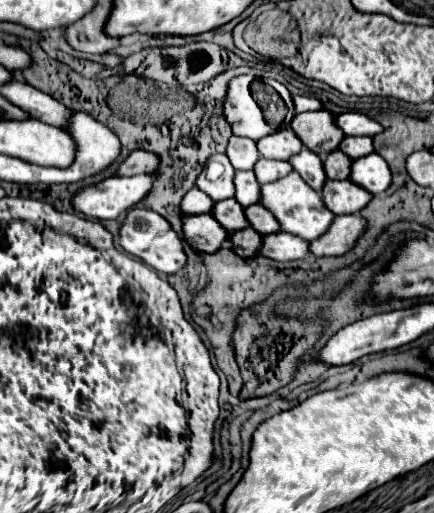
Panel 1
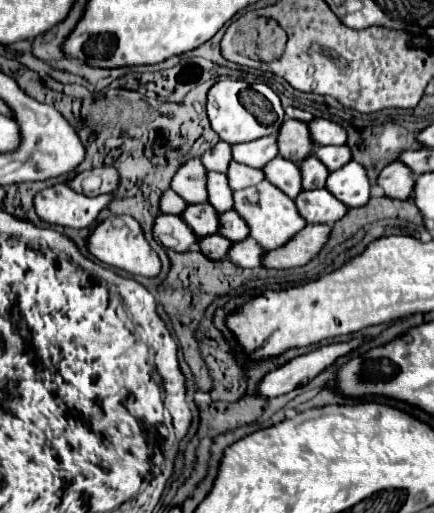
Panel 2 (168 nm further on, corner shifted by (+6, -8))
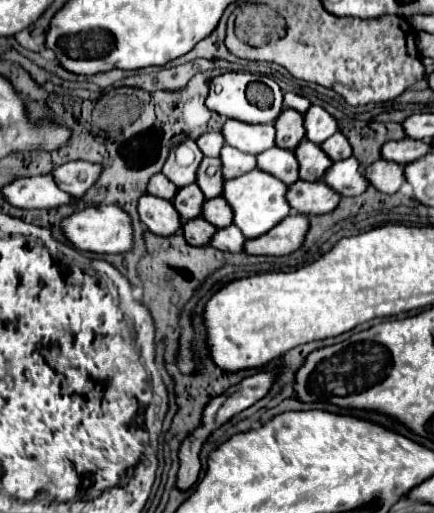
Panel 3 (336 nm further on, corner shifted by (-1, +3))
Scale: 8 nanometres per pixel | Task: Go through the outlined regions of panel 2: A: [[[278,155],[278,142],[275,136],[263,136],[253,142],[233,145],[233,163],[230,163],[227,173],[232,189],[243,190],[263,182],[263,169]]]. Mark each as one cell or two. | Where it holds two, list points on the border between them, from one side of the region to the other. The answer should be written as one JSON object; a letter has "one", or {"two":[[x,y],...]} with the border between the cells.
{"A":{"two":[[233,161],[248,165],[262,169]]}}

